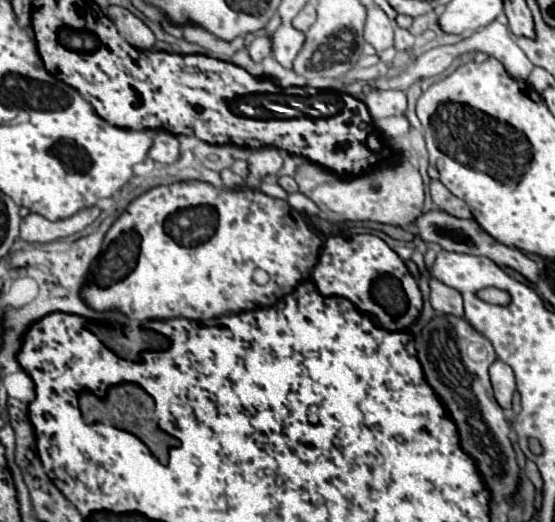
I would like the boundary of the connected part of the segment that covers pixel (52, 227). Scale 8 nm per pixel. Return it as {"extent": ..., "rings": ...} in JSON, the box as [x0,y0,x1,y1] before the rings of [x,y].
{"extent":[20,207,100,243],"rings":[[[98,207],[82,209],[80,213],[76,213],[68,219],[62,219],[62,221],[48,221],[42,215],[30,213],[22,219],[20,239],[28,241],[28,243],[48,243],[48,241],[56,241],[62,237],[70,237],[70,235],[82,231],[84,227],[88,227],[98,215],[100,215]]]}

